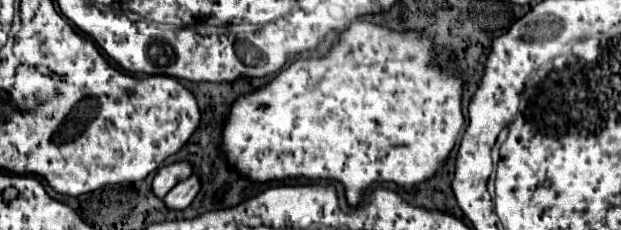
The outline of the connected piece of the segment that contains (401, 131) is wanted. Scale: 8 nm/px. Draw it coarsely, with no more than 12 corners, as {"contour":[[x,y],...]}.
{"contour":[[354,22],[238,98],[258,182],[414,190],[464,126],[424,34]]}

